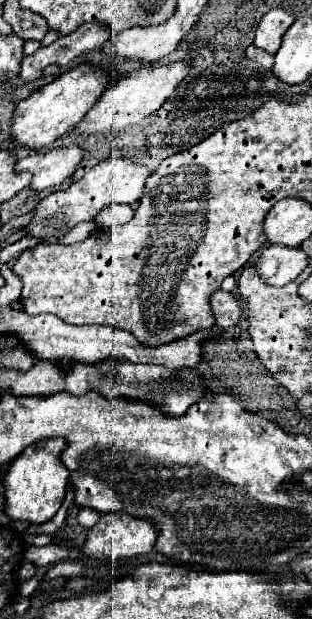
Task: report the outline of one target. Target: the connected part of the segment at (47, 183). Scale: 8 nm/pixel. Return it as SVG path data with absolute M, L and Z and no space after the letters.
M77 145L51 149L47 153L35 151L29 157L23 157L17 165L21 165L21 169L27 167L27 171L33 173L33 181L31 181L33 189L37 191L55 189L75 173L75 169L83 159L83 153L85 151Z

